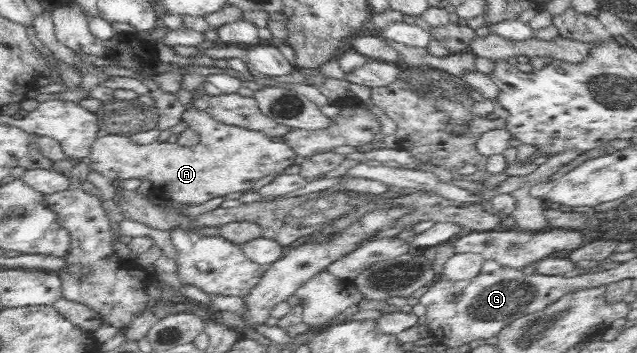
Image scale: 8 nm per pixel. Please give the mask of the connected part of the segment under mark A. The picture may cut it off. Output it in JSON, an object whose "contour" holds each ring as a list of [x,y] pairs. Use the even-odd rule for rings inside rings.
{"contour":[[[193,103],[184,107],[180,121],[187,124],[200,137],[198,144],[187,147],[177,143],[153,141],[147,145],[137,145],[123,134],[111,134],[95,139],[88,157],[90,169],[110,180],[147,179],[153,186],[163,186],[163,197],[186,205],[201,205],[213,197],[224,197],[228,193],[245,192],[257,185],[259,179],[283,173],[287,167],[295,165],[296,153],[283,141],[267,137],[262,131],[251,131],[234,125],[225,125],[213,119],[206,110],[199,110]]]}

